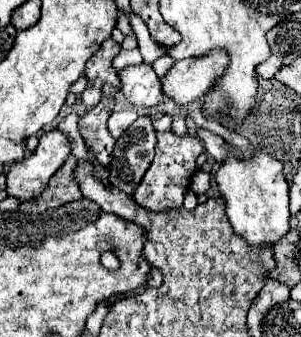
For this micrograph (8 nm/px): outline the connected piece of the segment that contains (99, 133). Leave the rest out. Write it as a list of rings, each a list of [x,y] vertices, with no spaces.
[[[103,86],[103,100],[93,110],[89,110],[79,118],[79,132],[85,140],[85,146],[89,148],[89,152],[95,154],[97,162],[105,168],[111,162],[111,152],[115,146],[115,138],[107,130],[107,118],[111,116],[115,94],[117,88]]]

